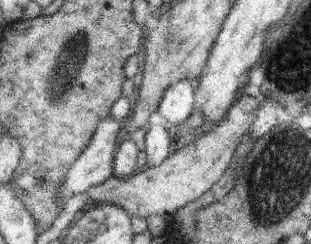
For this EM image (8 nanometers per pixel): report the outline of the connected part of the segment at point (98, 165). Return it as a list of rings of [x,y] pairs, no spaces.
[[[111,116],[101,119],[91,137],[90,143],[82,150],[80,157],[70,166],[68,173],[64,176],[59,190],[59,200],[67,201],[76,193],[86,193],[90,187],[104,183],[113,175],[113,159],[116,147],[123,139],[125,131],[123,122],[115,120]]]

